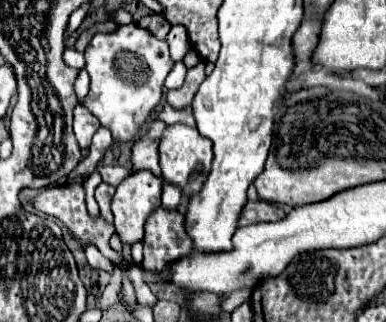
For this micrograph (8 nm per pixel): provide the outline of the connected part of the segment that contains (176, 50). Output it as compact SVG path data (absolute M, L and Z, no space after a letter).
M172 26L166 42L170 46L170 54L174 56L174 62L180 62L186 56L186 52L190 50L188 32L184 30L184 26Z

